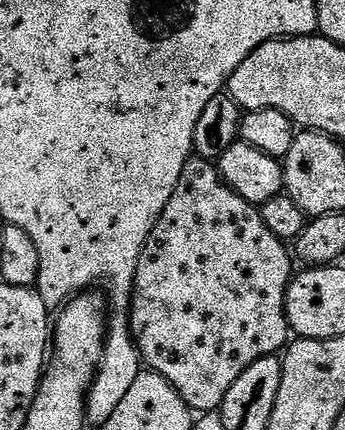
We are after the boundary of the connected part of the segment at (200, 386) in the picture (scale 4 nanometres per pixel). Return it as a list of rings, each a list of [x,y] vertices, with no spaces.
[[[191,158],[187,166],[183,166],[183,174],[179,174],[179,186],[175,186],[175,194],[171,194],[171,202],[167,202],[167,210],[155,222],[155,230],[151,230],[151,238],[147,238],[147,246],[143,246],[143,254],[139,258],[137,273],[133,279],[133,303],[129,305],[129,325],[133,331],[133,341],[137,343],[138,350],[141,351],[141,358],[144,367],[150,372],[158,372],[187,402],[187,406],[197,414],[213,414],[218,411],[227,398],[227,390],[239,382],[239,374],[247,370],[255,362],[259,362],[268,356],[277,356],[290,343],[291,329],[287,310],[285,309],[285,299],[289,289],[289,281],[295,275],[294,257],[287,249],[286,241],[275,238],[267,226],[263,226],[263,218],[260,211],[254,205],[249,204],[231,186],[223,182],[221,173],[217,171],[216,163],[200,158]]]

